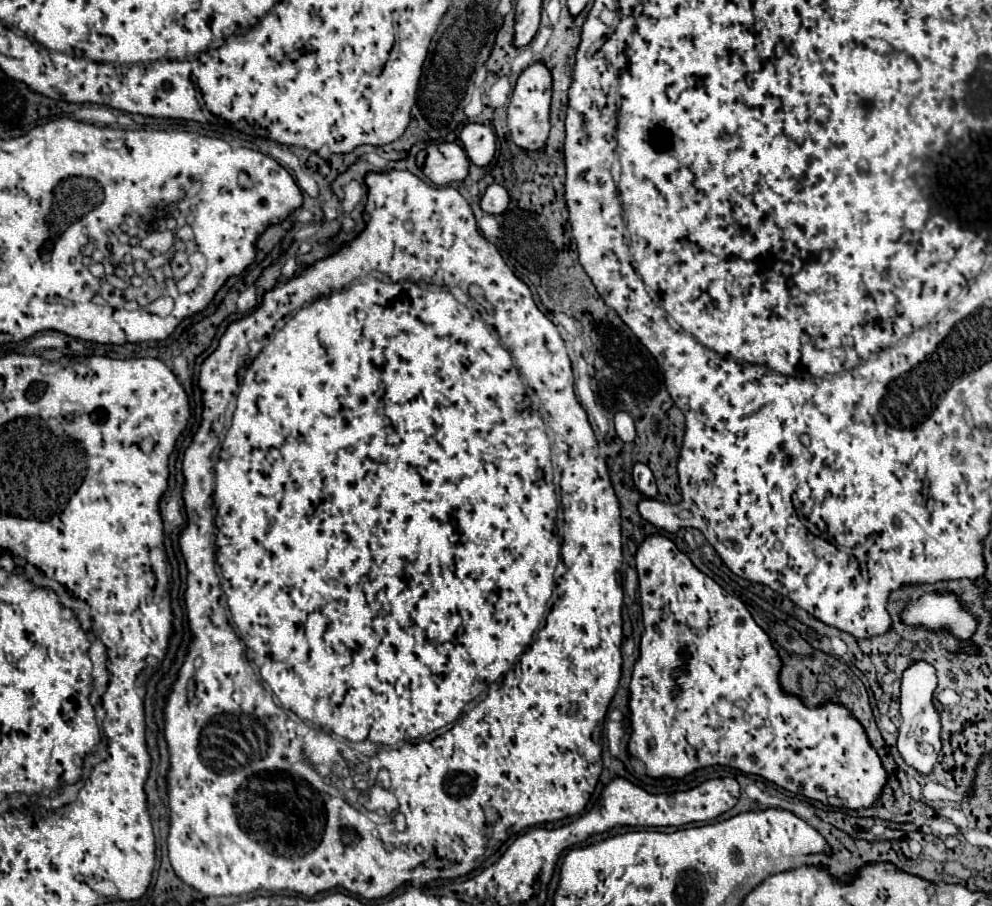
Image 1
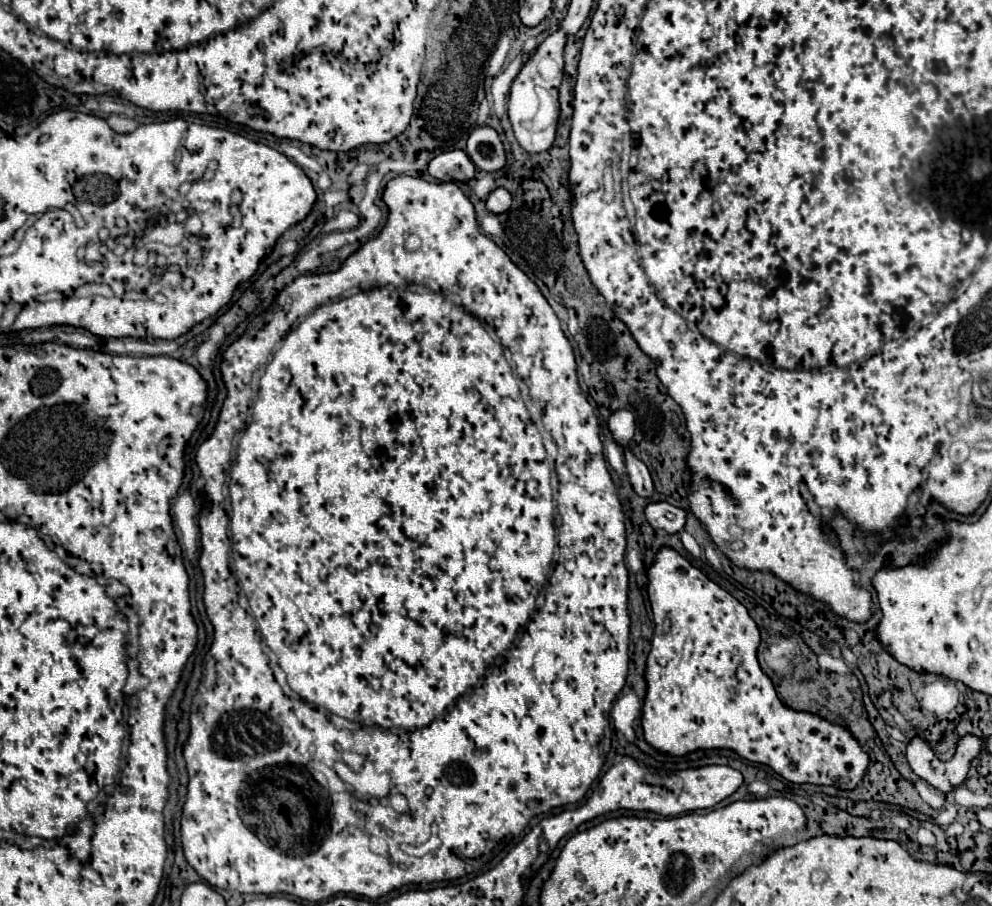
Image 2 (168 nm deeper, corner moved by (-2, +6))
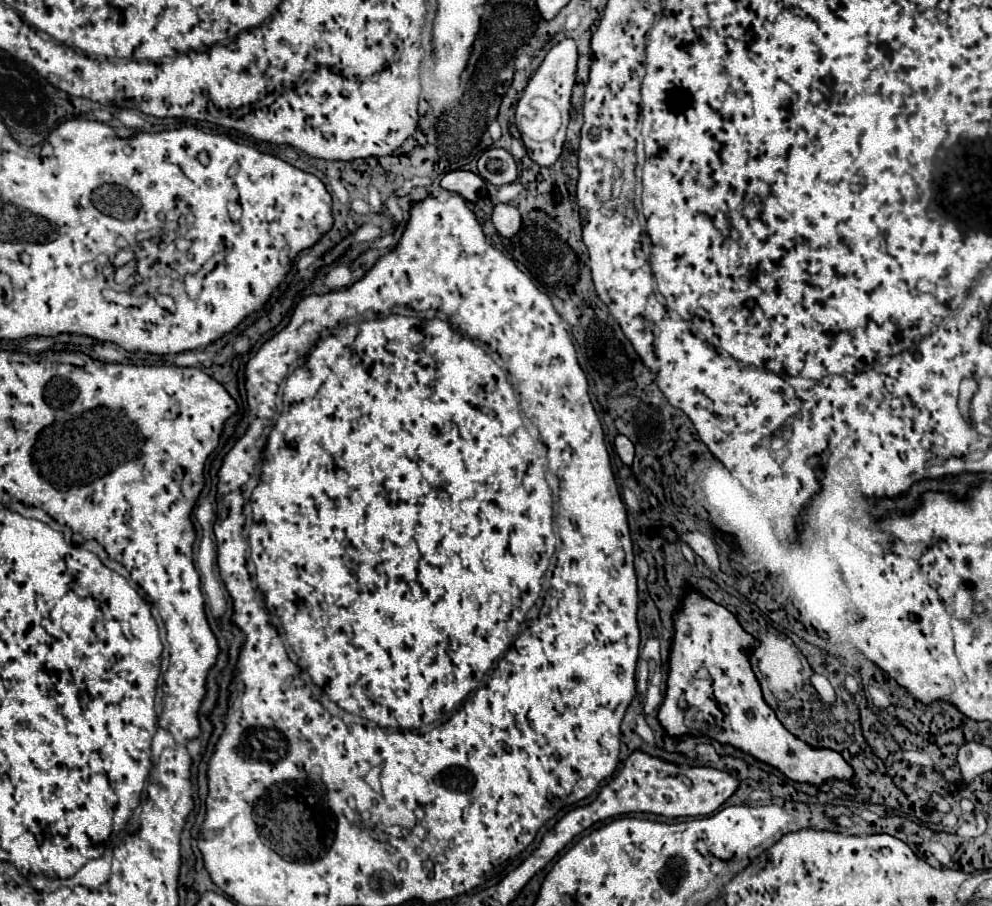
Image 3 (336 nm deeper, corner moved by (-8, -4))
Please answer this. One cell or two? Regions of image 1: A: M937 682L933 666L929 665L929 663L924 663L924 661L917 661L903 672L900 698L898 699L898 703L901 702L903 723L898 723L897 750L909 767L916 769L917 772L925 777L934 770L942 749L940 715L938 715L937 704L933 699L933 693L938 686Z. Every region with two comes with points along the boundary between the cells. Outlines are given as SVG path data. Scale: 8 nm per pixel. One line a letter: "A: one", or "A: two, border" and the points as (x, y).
A: one

